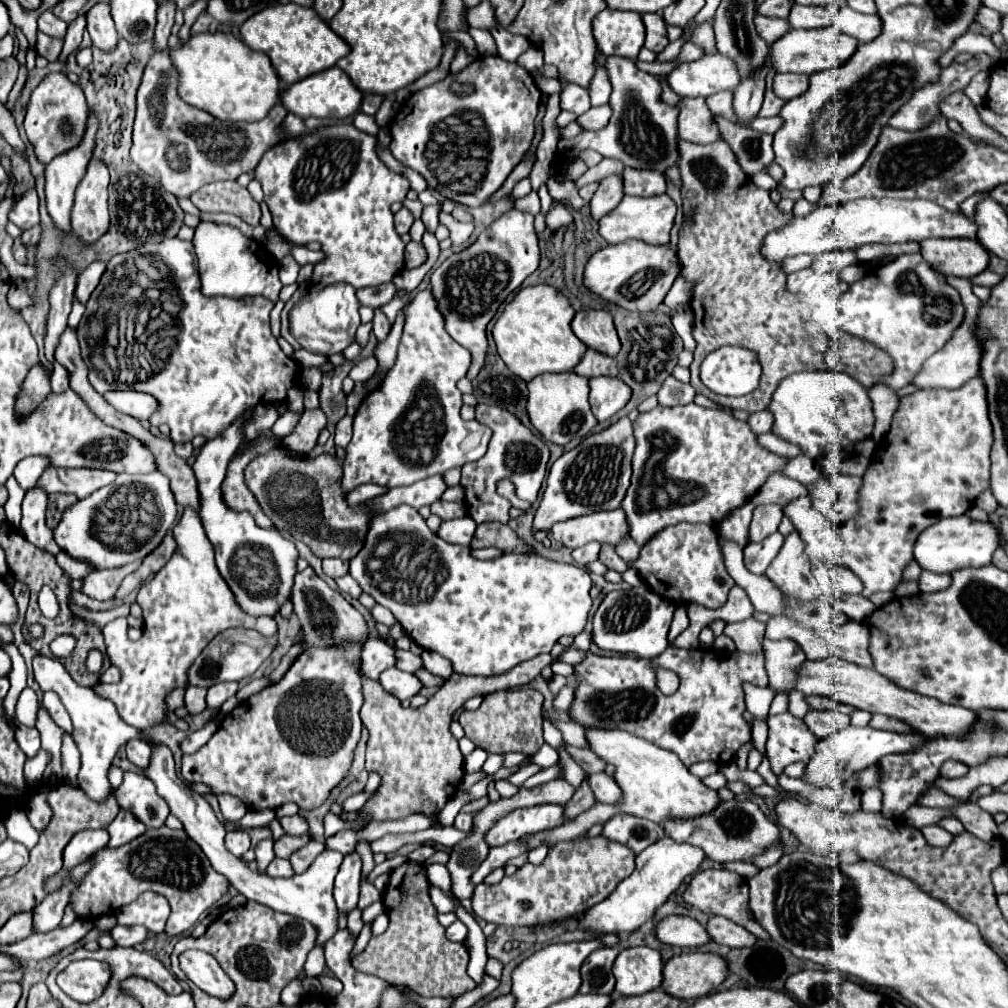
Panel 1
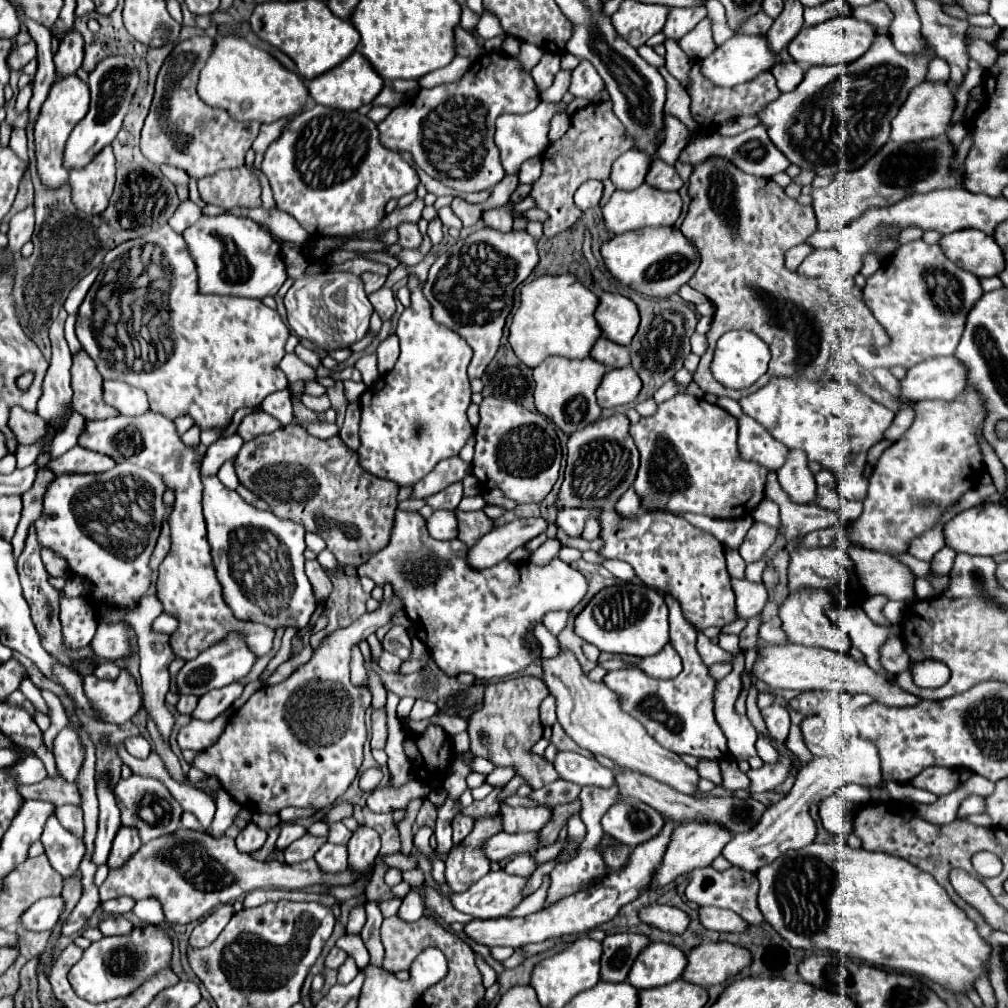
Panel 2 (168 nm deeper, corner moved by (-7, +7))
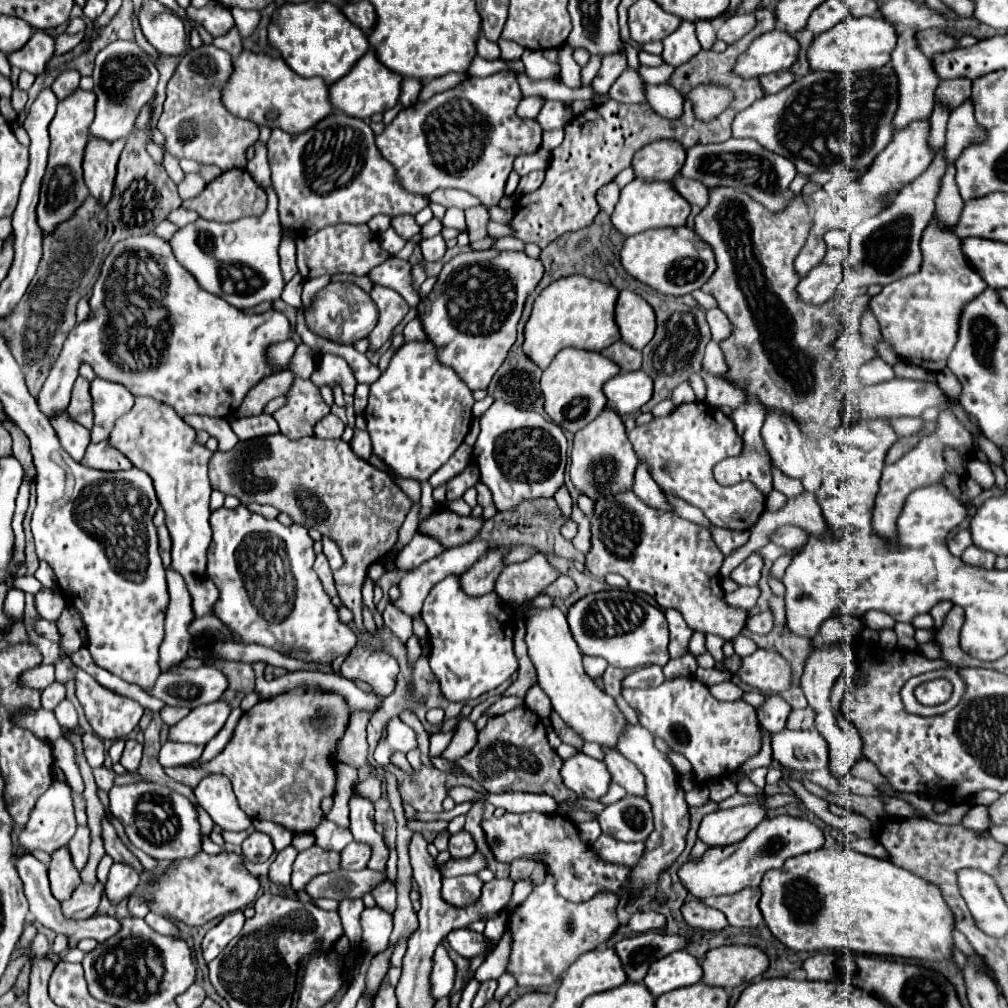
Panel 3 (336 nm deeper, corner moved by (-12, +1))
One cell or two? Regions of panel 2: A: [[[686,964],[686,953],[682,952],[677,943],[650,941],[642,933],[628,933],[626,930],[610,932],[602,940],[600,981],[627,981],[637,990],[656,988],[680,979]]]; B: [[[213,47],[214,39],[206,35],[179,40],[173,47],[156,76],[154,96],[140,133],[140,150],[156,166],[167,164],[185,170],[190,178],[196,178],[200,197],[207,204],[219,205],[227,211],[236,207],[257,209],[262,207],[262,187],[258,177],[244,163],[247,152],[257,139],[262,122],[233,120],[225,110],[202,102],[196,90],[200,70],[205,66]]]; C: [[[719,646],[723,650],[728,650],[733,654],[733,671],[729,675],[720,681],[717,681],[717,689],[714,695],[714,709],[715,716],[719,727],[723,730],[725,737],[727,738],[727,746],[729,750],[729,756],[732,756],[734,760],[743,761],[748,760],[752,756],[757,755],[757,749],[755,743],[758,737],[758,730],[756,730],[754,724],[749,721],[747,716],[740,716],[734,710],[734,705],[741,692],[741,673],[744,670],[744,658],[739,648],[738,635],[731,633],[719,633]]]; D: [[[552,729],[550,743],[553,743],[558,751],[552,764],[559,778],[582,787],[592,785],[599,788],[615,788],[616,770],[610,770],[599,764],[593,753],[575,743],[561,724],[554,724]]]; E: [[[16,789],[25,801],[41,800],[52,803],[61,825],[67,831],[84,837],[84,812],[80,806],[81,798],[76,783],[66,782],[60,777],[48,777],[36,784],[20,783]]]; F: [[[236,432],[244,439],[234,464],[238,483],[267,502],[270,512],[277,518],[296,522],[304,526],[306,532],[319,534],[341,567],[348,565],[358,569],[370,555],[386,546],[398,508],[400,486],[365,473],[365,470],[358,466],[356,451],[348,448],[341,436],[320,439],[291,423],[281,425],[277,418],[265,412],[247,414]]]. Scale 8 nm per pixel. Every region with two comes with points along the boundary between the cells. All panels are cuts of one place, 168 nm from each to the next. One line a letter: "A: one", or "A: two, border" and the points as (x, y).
A: two, border (650, 943), (636, 955), (628, 970), (626, 980)
B: two, border (243, 165), (219, 169), (198, 180)
C: one
D: two, border (558, 751), (577, 751), (582, 755), (593, 757)
E: two, border (79, 805), (64, 803), (60, 807), (55, 808)
F: two, border (282, 425), (271, 433), (263, 433), (244, 441)

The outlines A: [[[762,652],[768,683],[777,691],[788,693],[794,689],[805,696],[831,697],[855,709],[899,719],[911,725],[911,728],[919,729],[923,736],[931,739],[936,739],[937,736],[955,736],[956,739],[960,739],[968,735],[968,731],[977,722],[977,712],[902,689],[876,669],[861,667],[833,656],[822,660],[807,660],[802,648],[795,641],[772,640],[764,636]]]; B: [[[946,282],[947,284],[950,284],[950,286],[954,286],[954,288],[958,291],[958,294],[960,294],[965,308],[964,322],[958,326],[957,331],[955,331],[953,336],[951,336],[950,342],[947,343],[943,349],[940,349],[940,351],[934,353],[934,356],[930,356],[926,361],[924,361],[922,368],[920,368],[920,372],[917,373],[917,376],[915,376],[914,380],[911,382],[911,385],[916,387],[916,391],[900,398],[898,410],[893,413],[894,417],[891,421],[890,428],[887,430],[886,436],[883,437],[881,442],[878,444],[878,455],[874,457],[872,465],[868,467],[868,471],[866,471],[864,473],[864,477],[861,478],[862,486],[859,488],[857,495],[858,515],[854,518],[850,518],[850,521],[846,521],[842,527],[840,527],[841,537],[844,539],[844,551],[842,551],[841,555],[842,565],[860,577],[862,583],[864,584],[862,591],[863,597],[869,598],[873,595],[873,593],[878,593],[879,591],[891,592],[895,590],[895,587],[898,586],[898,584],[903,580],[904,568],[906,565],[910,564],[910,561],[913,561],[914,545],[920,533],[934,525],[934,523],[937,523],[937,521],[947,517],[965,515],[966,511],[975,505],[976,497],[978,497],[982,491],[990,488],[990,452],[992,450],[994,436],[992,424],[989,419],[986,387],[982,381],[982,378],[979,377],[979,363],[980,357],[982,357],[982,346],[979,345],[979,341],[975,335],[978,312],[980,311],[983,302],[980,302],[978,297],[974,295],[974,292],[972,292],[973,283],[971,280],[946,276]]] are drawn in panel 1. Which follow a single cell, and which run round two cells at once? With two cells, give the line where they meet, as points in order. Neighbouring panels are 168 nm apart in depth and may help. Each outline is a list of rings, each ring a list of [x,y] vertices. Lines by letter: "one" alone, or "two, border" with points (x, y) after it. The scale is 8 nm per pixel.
A: two, border (807, 660), (797, 669), (793, 688)
B: two, border (978, 376), (973, 376), (957, 388), (916, 390)

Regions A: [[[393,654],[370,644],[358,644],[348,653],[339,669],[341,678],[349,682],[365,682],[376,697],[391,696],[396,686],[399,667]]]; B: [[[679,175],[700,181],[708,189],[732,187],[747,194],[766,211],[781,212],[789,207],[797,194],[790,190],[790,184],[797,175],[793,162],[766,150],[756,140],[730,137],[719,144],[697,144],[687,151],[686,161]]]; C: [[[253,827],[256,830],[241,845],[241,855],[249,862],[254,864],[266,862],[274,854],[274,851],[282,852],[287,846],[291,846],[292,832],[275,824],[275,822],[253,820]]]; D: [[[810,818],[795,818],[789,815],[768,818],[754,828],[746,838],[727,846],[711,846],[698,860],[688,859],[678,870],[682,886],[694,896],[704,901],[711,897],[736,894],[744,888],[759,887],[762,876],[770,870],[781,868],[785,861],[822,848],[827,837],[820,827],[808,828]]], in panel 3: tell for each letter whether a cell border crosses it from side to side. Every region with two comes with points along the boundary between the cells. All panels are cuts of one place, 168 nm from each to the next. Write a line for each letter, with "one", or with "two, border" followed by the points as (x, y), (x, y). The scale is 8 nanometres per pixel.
A: one
B: one
C: two, border (256, 830), (265, 833), (271, 839), (274, 850)
D: one

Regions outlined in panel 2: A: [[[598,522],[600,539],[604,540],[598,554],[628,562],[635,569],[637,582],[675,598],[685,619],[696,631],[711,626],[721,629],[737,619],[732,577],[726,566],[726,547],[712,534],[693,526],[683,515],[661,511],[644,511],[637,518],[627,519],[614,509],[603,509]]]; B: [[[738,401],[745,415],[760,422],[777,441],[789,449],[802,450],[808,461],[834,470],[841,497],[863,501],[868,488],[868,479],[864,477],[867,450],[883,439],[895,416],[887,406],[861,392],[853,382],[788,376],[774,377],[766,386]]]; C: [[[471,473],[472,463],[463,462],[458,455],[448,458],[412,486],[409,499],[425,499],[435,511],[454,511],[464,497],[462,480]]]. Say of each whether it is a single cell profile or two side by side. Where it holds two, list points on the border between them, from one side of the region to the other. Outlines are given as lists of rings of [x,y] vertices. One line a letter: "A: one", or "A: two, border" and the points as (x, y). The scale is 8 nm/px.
A: one
B: one
C: two, border (461, 481), (455, 481), (425, 499)

